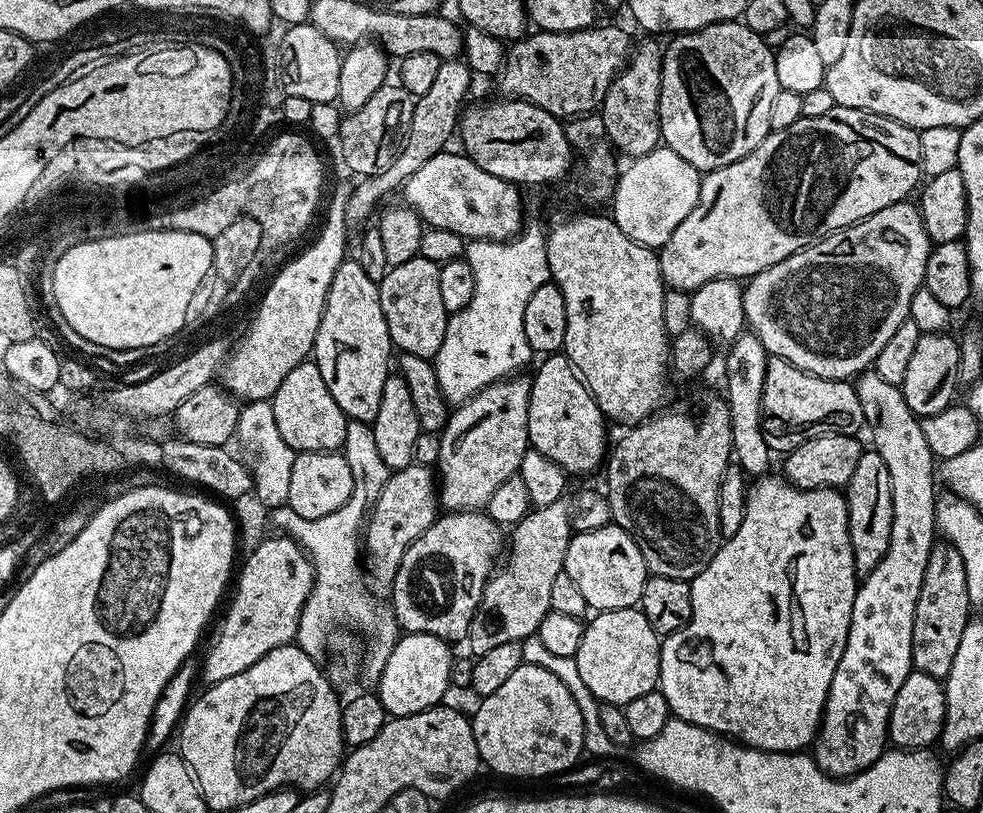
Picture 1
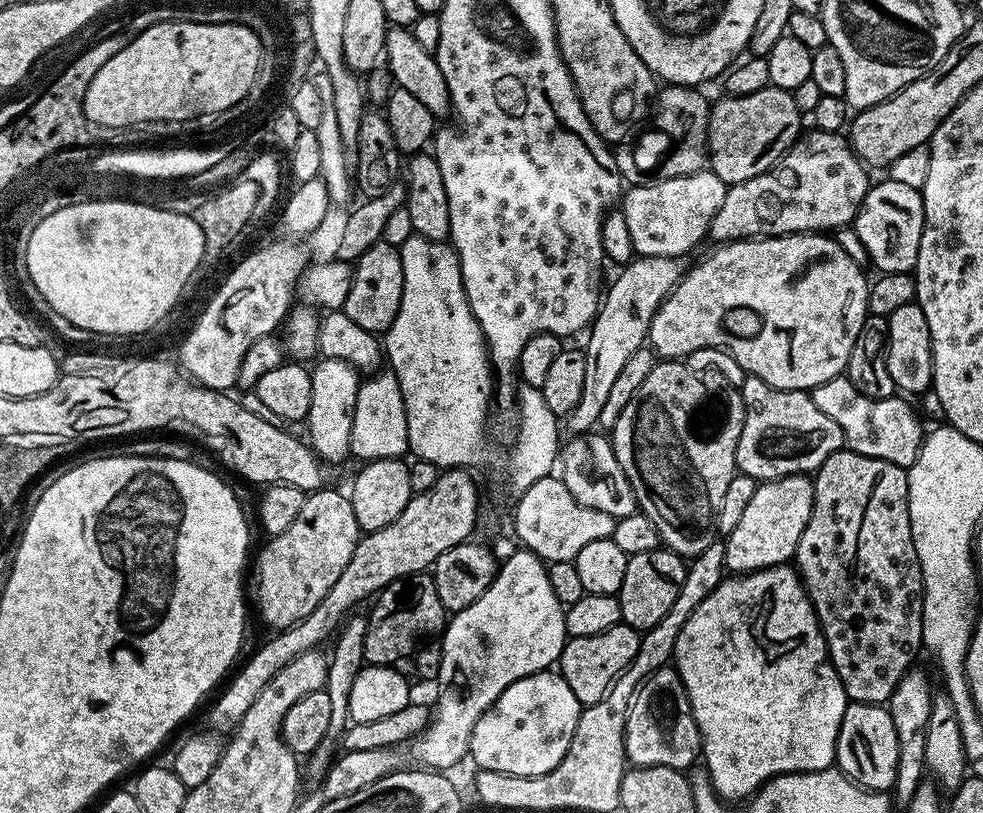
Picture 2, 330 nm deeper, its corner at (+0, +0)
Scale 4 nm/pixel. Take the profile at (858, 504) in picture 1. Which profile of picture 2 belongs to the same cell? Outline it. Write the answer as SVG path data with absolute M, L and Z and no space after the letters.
M841 450L830 454L826 462L817 468L812 481L814 486L814 510L810 510L810 522L806 522L806 530L802 530L802 538L798 538L798 550L794 557L794 567L800 574L800 581L808 591L810 602L816 611L822 634L826 638L826 646L830 654L830 662L846 690L849 701L857 704L887 705L890 694L894 694L894 686L913 667L915 658L922 652L922 610L924 609L924 579L922 566L918 562L918 550L914 550L914 538L910 534L910 506L908 505L907 471L894 466L885 460L863 456L851 450Z

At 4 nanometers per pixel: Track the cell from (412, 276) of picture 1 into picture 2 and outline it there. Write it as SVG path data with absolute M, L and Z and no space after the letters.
M382 238L374 246L370 246L359 260L355 261L350 282L350 294L346 294L346 302L342 311L358 322L362 330L383 334L394 322L398 314L398 306L402 302L402 258L400 249L395 244L388 244Z

